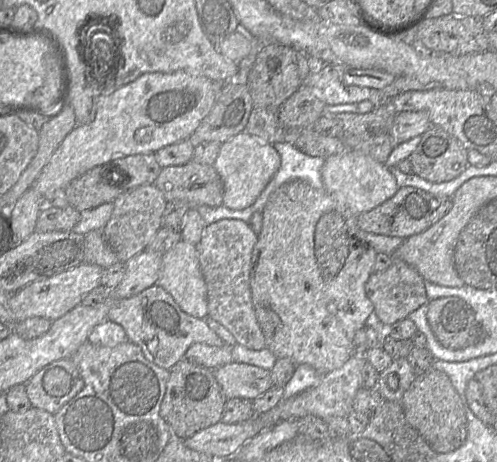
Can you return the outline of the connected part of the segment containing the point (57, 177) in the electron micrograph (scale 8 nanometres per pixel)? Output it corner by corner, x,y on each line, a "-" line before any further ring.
184,70
173,73
152,72
142,74
108,96
100,97
93,122
77,125
66,136
41,171
33,188
44,197
56,189
64,189
72,180
97,166
110,164
114,159
138,154
154,154
166,146
188,139
210,113
222,84
224,83

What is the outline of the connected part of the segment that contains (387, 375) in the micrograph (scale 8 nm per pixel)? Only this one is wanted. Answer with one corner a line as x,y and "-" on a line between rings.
406,358
393,360
389,367
379,373
377,390
384,400
401,402
414,378
414,370

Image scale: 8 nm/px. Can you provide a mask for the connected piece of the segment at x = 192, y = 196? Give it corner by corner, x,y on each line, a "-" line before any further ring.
190,161
182,166
163,168
155,181
155,185
162,192
167,202
183,201
189,203
191,207
219,207
223,205
223,182
214,165
204,165

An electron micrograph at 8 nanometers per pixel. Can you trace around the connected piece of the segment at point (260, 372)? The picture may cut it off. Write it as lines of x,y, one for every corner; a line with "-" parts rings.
233,361
216,368
213,372
227,399
253,401
274,387
271,372
254,365

